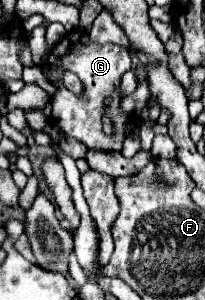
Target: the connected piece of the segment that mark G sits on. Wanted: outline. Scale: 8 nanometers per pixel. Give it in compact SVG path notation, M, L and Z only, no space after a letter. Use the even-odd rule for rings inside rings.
M74 30L70 34L66 34L56 46L52 46L48 58L46 58L48 70L50 70L50 82L58 88L58 92L50 98L52 104L52 112L50 112L50 122L54 126L58 126L66 136L72 136L76 140L80 140L82 144L86 144L88 148L98 148L104 152L120 152L122 142L126 138L126 126L134 124L134 116L132 114L124 114L120 108L122 102L122 94L120 94L120 78L124 76L124 72L130 70L132 66L132 58L130 52L122 46L116 44L108 44L108 46L96 46L94 42L90 42L88 34L82 30ZM70 70L74 72L82 82L84 82L84 96L78 98L72 92L64 90L62 84L62 74ZM110 98L108 104L108 112L114 120L116 126L116 134L114 136L106 136L102 132L102 112L104 110L104 100Z

